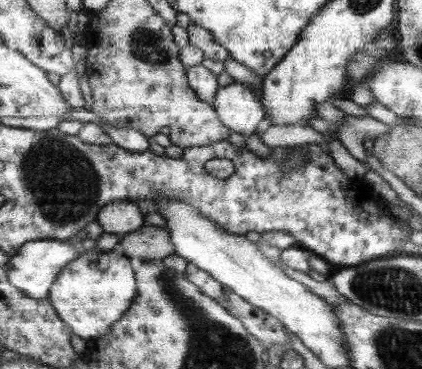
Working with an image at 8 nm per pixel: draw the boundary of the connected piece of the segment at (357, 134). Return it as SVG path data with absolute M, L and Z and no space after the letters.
M344 113L342 123L335 127L337 130L337 140L345 147L347 152L355 160L368 167L365 160L366 151L363 149L363 138L374 139L387 132L390 127L377 121L369 115L363 117L353 117Z

